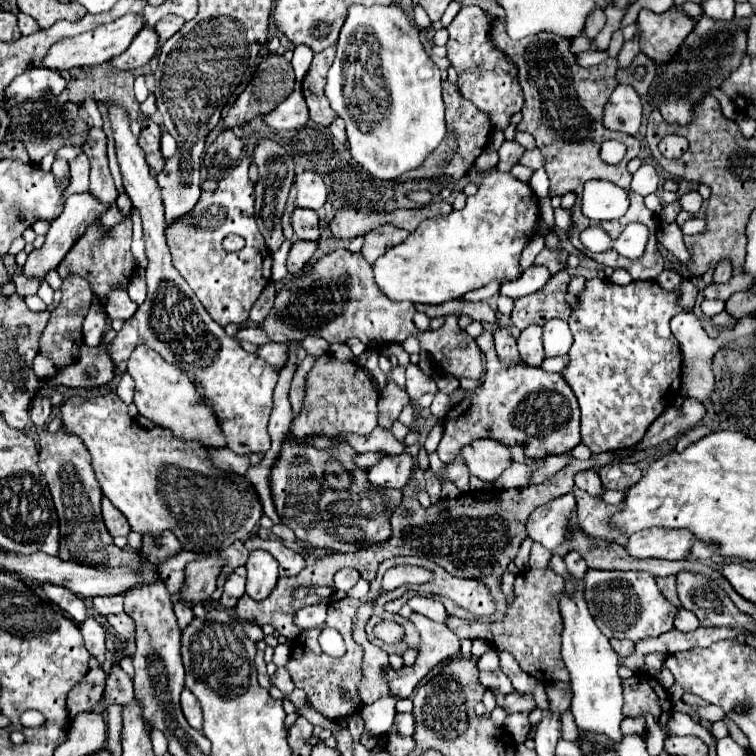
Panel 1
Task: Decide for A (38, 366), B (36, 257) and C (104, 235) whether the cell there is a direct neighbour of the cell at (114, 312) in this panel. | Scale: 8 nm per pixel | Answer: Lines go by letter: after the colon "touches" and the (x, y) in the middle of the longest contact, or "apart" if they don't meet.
A: apart
B: apart
C: touches (114, 289)

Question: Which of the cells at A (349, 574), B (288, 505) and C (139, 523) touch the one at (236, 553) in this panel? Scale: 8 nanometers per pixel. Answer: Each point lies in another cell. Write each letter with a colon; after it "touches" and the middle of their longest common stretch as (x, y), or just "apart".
A: apart
B: apart
C: touches (230, 545)

